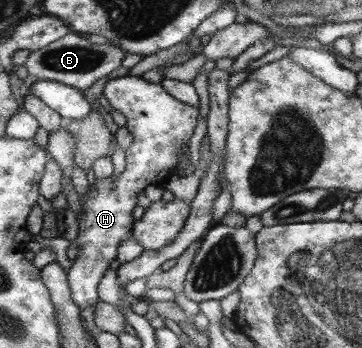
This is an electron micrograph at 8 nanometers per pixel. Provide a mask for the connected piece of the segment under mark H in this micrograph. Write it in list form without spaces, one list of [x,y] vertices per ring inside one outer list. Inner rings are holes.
[[[124,76],[109,79],[101,86],[102,93],[108,101],[111,109],[122,113],[126,121],[126,131],[132,136],[132,141],[124,150],[125,168],[117,176],[95,180],[92,185],[87,185],[87,194],[80,199],[81,209],[75,212],[77,220],[77,236],[74,242],[77,243],[77,256],[68,270],[67,281],[71,291],[72,300],[77,308],[83,310],[89,306],[95,307],[99,301],[97,285],[101,275],[109,267],[110,261],[117,255],[117,247],[123,239],[132,237],[132,225],[135,219],[132,217],[132,209],[136,207],[137,195],[142,193],[147,185],[162,184],[170,175],[175,172],[177,166],[177,155],[182,148],[186,148],[195,123],[198,119],[197,107],[185,105],[177,101],[163,86],[157,83],[149,83],[141,77]]]

